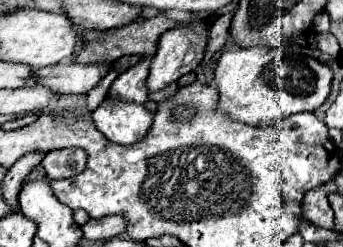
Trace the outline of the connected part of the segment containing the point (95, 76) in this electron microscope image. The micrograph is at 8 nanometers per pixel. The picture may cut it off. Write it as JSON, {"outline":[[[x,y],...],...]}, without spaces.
{"outline":[[[74,60],[60,62],[36,70],[42,86],[56,90],[58,94],[80,94],[90,92],[110,70],[110,64],[80,64]]]}

